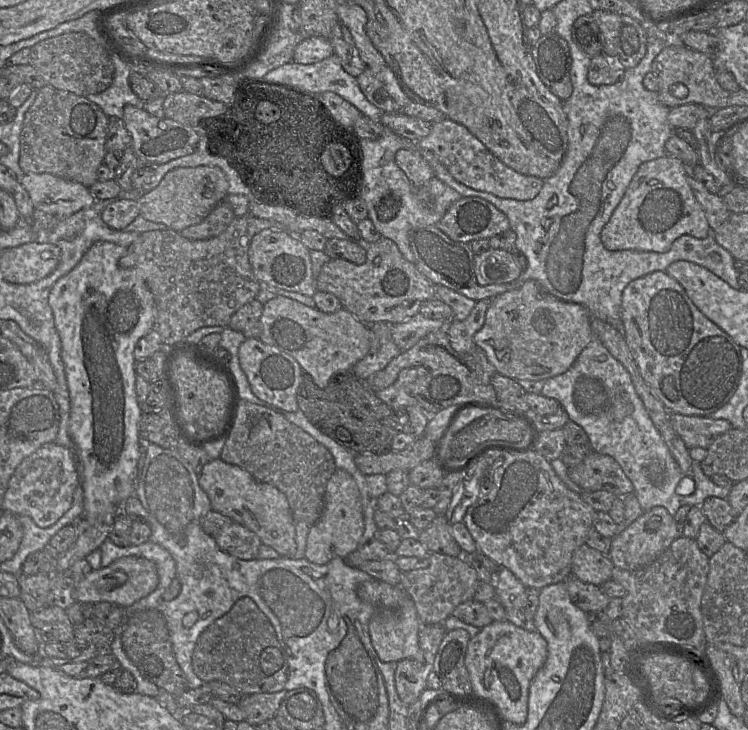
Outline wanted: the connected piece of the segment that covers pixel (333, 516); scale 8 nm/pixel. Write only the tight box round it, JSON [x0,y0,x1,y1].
[304,468,364,565]

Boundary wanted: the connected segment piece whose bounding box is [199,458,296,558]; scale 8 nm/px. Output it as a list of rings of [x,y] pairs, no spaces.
[[[221,458],[211,459],[199,474],[199,484],[207,494],[211,508],[232,521],[254,532],[263,545],[270,546],[281,557],[293,558],[296,551],[295,525],[286,496],[275,486],[256,480],[248,471],[239,466],[226,463]]]

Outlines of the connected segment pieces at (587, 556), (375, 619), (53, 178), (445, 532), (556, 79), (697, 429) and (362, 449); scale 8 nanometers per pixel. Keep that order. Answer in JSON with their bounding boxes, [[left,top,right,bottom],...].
[[571,545,614,586],[369,597,425,663],[20,173,96,218],[418,515,461,556],[532,31,573,101],[669,413,732,449],[296,371,398,455]]

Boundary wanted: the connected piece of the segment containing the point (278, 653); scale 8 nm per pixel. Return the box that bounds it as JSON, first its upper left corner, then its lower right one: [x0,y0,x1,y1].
[192,597,288,695]

